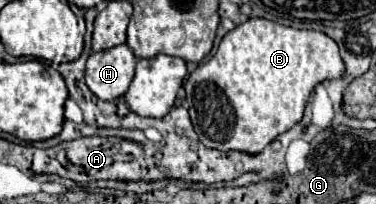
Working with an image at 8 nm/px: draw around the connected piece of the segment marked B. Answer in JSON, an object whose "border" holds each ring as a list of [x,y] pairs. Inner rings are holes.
{"border":[[[250,18],[248,22],[230,30],[218,44],[216,54],[210,60],[198,64],[198,68],[188,76],[184,84],[194,132],[206,148],[258,154],[266,144],[300,122],[308,96],[316,84],[342,78],[342,74],[344,62],[338,54],[338,46],[324,32],[294,30],[266,18]]]}

